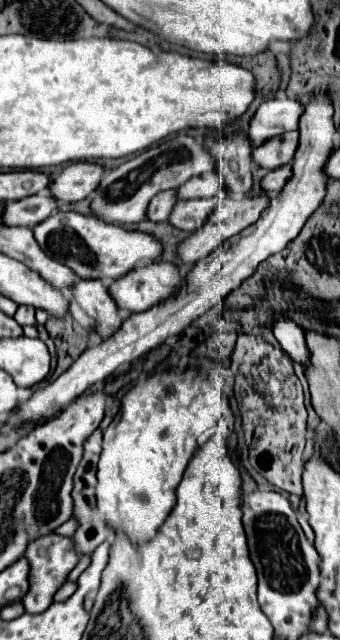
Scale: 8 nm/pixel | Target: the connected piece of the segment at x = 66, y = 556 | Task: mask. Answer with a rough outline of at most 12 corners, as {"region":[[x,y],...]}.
{"region":[[56,533],[32,541],[30,615],[50,607],[52,595],[76,567],[72,537]]}

